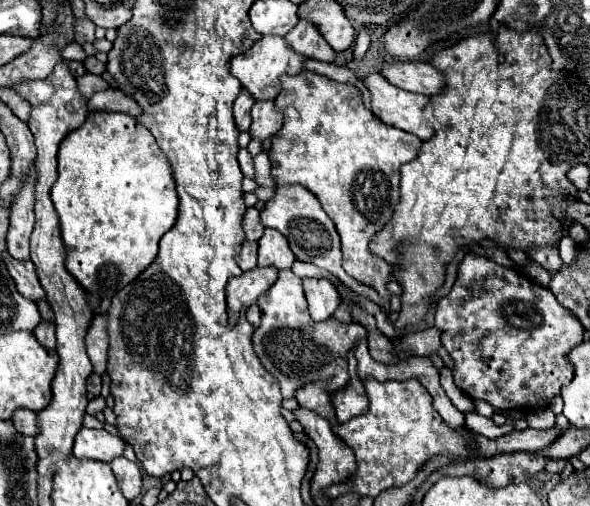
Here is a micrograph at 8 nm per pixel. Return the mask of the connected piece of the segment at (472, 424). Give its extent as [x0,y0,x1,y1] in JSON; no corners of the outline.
[465,409,521,439]

